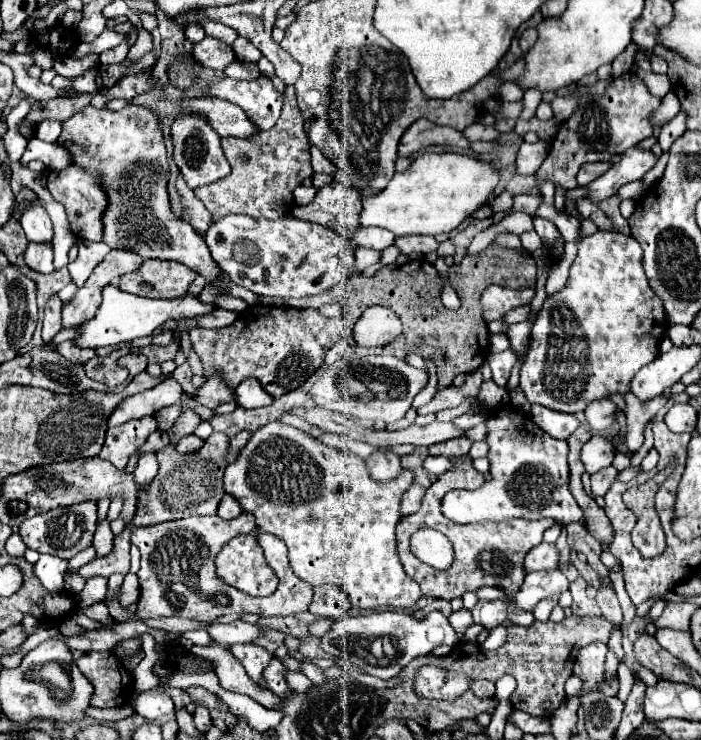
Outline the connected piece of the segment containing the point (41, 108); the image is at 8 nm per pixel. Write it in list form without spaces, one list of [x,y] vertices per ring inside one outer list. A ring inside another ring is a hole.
[[[76,93],[76,99],[48,99],[48,101],[34,101],[32,111],[26,119],[36,127],[42,119],[70,119],[74,113],[84,109],[90,103],[90,93]]]

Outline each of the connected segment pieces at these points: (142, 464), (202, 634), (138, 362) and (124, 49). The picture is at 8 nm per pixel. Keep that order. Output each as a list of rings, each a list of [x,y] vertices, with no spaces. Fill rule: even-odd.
[[[148,453],[148,455],[142,455],[140,461],[138,461],[138,467],[134,471],[134,483],[136,483],[136,491],[142,491],[146,489],[154,477],[158,475],[158,459],[154,453]]]
[[[204,629],[182,631],[182,633],[180,633],[180,639],[190,639],[190,641],[194,641],[194,643],[198,643],[198,645],[210,645],[210,641],[212,641]]]
[[[126,355],[126,359],[132,359],[132,367],[128,367],[130,375],[128,375],[128,381],[132,381],[138,373],[146,371],[146,365],[148,365],[148,359],[144,355]]]
[[[124,40],[118,46],[101,53],[99,56],[100,63],[106,66],[123,62],[130,50],[130,47],[131,45],[128,40]]]

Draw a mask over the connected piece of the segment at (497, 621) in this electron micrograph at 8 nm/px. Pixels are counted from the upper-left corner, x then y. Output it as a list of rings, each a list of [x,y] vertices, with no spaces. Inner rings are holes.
[[[478,601],[476,607],[472,609],[472,615],[474,615],[474,623],[484,625],[488,631],[508,621],[506,607],[500,601]]]

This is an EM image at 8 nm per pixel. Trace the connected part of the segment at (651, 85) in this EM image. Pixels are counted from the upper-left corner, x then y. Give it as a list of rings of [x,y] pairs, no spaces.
[[[632,67],[633,73],[636,73],[647,85],[649,91],[657,97],[664,97],[670,91],[670,82],[667,74],[648,73],[639,67]]]

